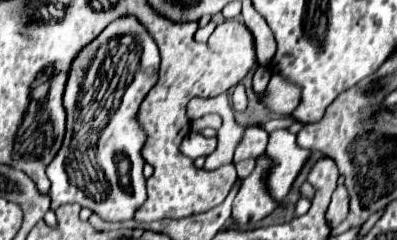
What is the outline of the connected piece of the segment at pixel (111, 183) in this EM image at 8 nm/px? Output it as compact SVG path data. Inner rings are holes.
M119 18L111 22L91 44L81 50L71 66L65 88L65 142L47 166L47 176L51 180L51 210L61 204L77 202L91 208L103 220L123 222L131 220L145 204L145 162L141 160L145 132L137 120L137 110L145 98L145 92L149 92L157 82L157 68L157 44L135 18ZM119 156L127 158L127 174L121 174Z

